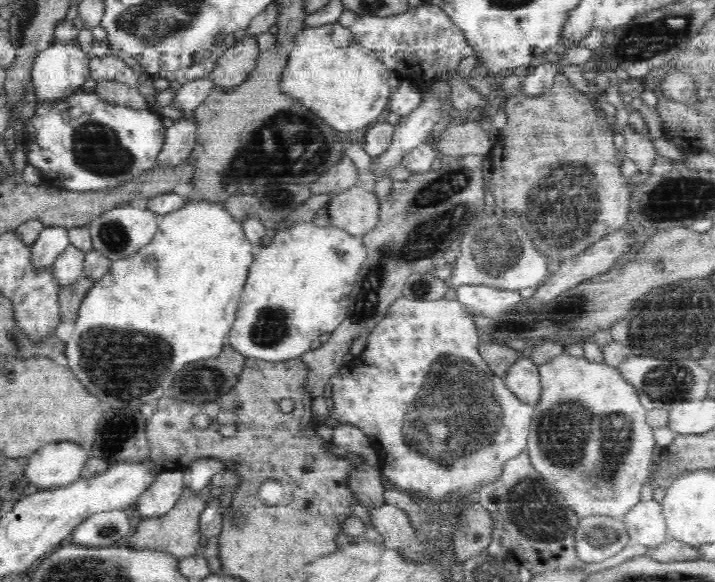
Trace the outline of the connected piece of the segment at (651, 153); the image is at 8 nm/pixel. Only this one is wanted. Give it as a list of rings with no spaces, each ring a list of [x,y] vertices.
[[[629,123],[623,127],[622,134],[625,143],[625,154],[632,162],[636,163],[640,174],[649,175],[649,170],[654,164],[656,149],[653,139],[634,130]]]

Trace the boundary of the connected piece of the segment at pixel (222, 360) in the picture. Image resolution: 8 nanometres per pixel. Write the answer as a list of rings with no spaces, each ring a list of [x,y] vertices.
[[[226,344],[225,348],[216,357],[190,362],[184,366],[184,370],[178,373],[174,380],[174,390],[184,396],[180,398],[182,402],[190,402],[191,404],[208,404],[214,402],[218,398],[222,398],[223,393],[227,393],[234,385],[237,384],[240,374],[246,364],[247,357],[236,349]]]

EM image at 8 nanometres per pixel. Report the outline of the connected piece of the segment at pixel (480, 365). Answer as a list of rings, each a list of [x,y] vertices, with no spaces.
[[[404,296],[397,298],[390,304],[384,318],[374,326],[374,330],[368,336],[365,350],[358,356],[354,356],[350,363],[342,366],[337,374],[332,376],[330,382],[334,401],[331,418],[341,423],[352,423],[368,435],[377,452],[383,479],[388,479],[400,490],[421,492],[429,502],[448,501],[450,496],[458,493],[459,490],[475,489],[477,486],[482,487],[499,480],[506,462],[510,458],[516,458],[516,455],[527,448],[529,430],[535,414],[535,408],[520,401],[511,388],[508,388],[508,384],[504,383],[503,378],[496,376],[483,360],[483,356],[479,352],[478,332],[470,312],[471,310],[458,300],[444,298],[410,300]]]

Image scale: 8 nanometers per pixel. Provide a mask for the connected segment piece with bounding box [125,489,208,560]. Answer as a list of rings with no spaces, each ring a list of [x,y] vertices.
[[[183,489],[176,506],[170,512],[156,518],[141,519],[136,530],[132,532],[132,536],[125,539],[126,545],[136,547],[136,549],[146,547],[170,551],[171,554],[178,557],[178,560],[193,555],[199,546],[198,542],[200,542],[201,537],[200,517],[208,500],[204,500],[198,495],[192,495],[192,493],[195,491]]]

